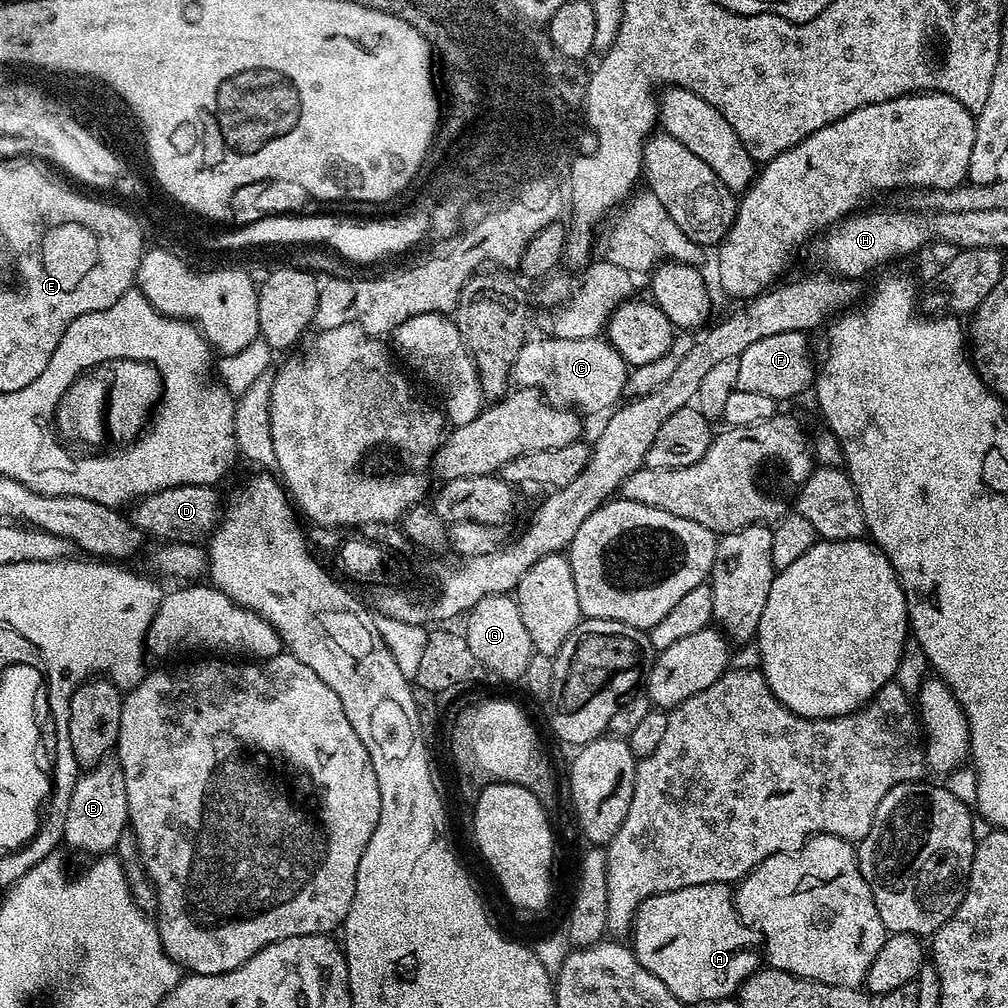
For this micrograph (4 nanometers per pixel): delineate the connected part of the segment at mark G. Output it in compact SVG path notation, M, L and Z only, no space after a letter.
M487 596L482 598L467 613L468 625L462 628L462 635L474 653L474 658L489 673L501 676L504 680L519 681L523 677L534 649L530 642L530 634L526 634L526 625L522 623L522 614L518 610L515 599L507 596Z

